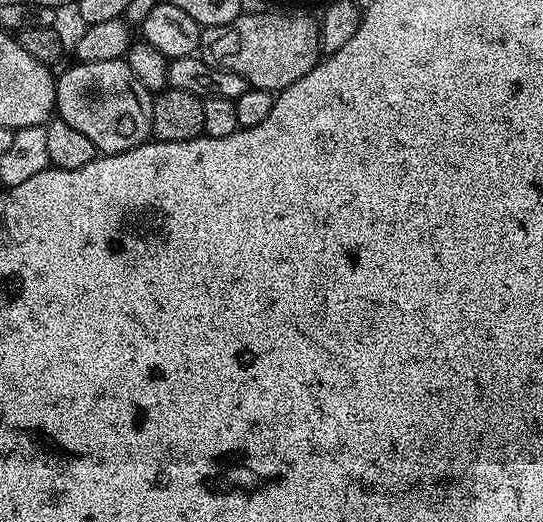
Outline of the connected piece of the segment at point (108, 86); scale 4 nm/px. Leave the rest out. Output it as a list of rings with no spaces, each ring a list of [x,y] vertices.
[[[126,59],[109,62],[72,63],[55,82],[55,107],[58,119],[81,130],[100,153],[114,154],[135,148],[151,136],[153,96],[137,82]]]

